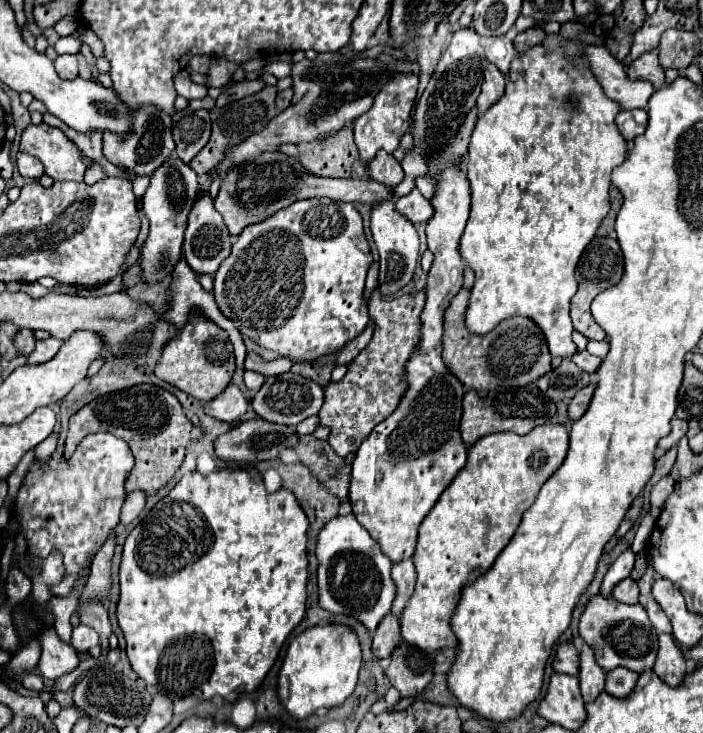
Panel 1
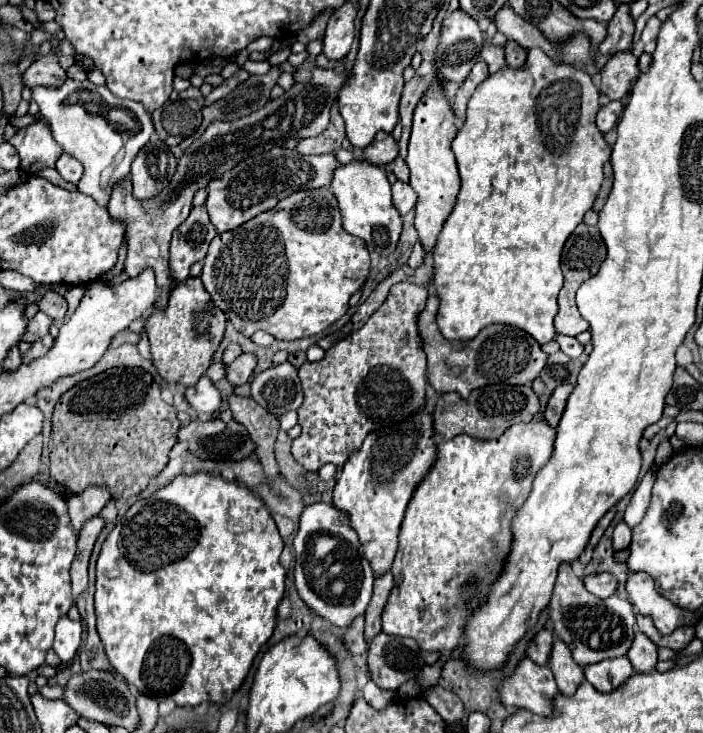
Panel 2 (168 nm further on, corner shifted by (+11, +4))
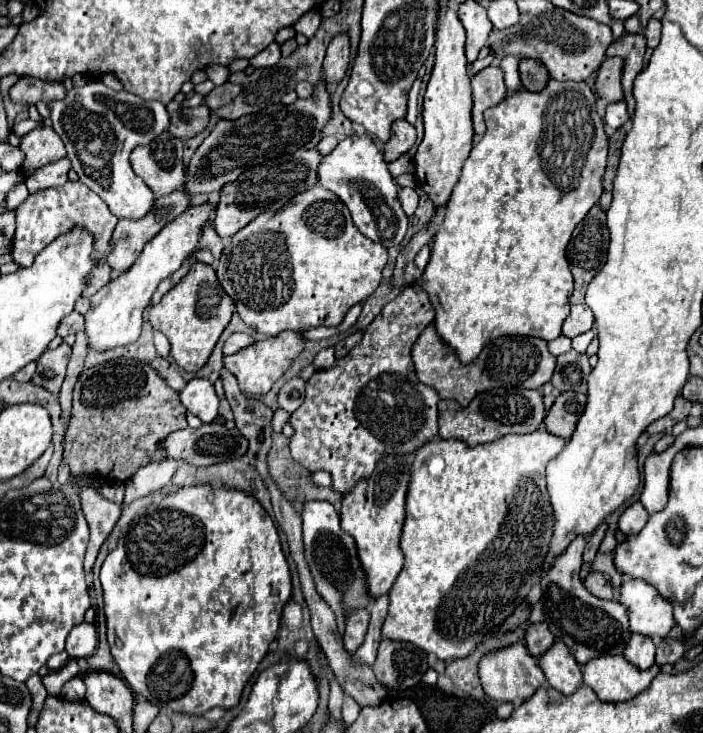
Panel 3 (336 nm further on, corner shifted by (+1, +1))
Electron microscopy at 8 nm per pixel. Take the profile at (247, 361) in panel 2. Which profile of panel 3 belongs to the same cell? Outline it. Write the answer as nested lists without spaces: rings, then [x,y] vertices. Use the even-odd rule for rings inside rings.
[[[283,331],[283,333],[279,333],[279,335],[273,337],[273,339],[253,343],[251,347],[245,347],[245,349],[241,349],[241,351],[235,353],[235,355],[225,357],[225,369],[231,371],[231,373],[237,377],[239,387],[241,387],[243,393],[253,395],[253,397],[261,397],[261,395],[265,395],[265,393],[271,389],[271,385],[287,371],[291,359],[303,349],[303,343],[305,343],[305,341],[303,341],[301,337],[297,337],[295,331]]]

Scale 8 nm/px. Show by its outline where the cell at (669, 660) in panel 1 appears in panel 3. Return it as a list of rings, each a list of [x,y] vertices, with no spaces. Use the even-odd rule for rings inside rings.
[[[633,633],[629,643],[627,643],[627,649],[623,651],[623,655],[635,667],[649,669],[655,663],[655,643],[647,635]]]

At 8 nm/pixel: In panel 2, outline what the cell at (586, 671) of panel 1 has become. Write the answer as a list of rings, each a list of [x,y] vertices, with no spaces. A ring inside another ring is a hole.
[[[555,640],[555,644],[553,644],[551,656],[549,656],[549,668],[555,676],[559,692],[565,696],[573,694],[577,690],[577,686],[585,680],[583,668],[571,658],[567,644],[561,640]]]

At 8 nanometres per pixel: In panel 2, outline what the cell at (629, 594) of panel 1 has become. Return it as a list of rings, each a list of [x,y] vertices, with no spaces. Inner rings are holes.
[[[591,574],[591,576],[585,576],[583,582],[585,582],[585,588],[599,598],[609,598],[617,590],[617,580],[615,576],[609,576],[609,574]]]

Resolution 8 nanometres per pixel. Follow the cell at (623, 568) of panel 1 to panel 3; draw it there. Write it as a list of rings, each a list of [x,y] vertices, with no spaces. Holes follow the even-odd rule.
[[[637,501],[637,503],[633,503],[633,505],[629,505],[625,511],[623,511],[623,515],[621,515],[621,519],[619,519],[619,529],[625,533],[625,535],[635,535],[635,533],[639,533],[641,529],[643,529],[643,525],[647,523],[647,511],[643,509],[643,505]]]

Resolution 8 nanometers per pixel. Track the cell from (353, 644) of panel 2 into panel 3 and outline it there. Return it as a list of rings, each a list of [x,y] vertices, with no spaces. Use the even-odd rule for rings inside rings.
[[[361,609],[361,611],[349,613],[345,635],[343,635],[343,643],[349,653],[355,653],[361,647],[365,635],[367,635],[367,627],[369,627],[369,611]]]

